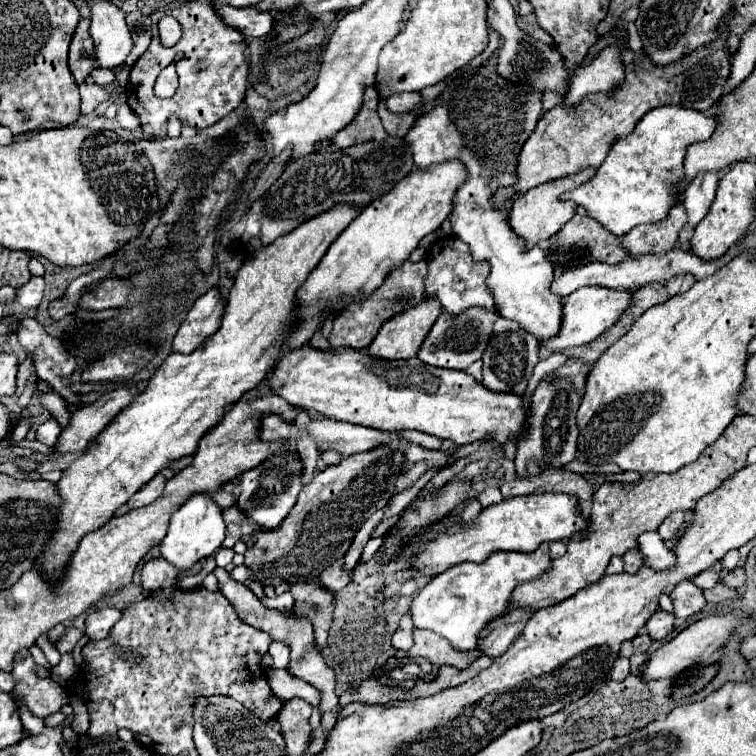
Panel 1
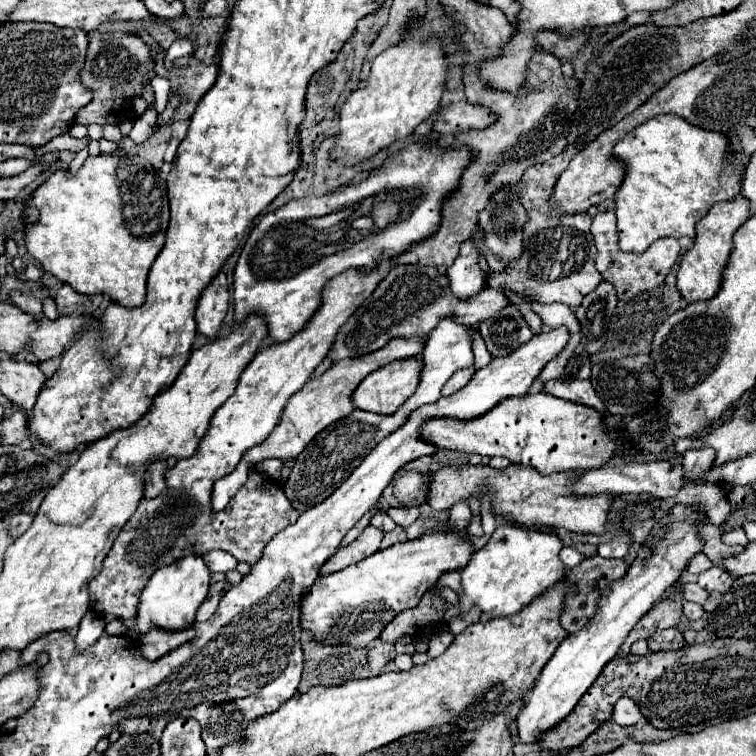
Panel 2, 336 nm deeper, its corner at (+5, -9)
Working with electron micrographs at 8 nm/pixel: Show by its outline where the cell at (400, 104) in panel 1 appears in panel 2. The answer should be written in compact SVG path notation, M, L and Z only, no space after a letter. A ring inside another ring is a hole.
M453 103L445 109L439 111L437 121L433 131L453 137L461 131L471 131L471 129L485 129L491 123L497 121L497 115L491 113L483 105L471 105L471 103Z

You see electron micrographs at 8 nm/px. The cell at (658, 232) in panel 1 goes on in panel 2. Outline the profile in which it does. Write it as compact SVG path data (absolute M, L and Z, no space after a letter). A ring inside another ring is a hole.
M609 197L599 203L599 213L593 217L593 225L591 225L591 235L593 235L595 247L597 247L597 257L595 257L597 271L603 275L603 279L611 279L611 283L615 283L615 287L619 291L619 299L627 301L643 291L659 287L665 281L671 267L675 265L675 261L681 253L681 247L679 247L677 239L667 237L667 239L655 241L645 253L639 253L639 255L619 251L615 207L615 197Z

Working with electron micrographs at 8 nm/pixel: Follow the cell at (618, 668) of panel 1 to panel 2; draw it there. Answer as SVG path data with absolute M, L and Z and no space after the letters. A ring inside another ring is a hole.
M621 697L617 703L615 703L615 709L613 709L613 721L621 727L631 727L631 725L637 725L637 721L641 719L641 713L639 713L639 707L629 699L629 697Z

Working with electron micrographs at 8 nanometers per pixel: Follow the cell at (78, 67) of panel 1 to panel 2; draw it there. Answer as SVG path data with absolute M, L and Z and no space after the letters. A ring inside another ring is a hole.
M99 33L91 35L89 49L87 49L87 61L81 71L81 81L85 87L91 87L93 91L93 101L83 107L77 113L77 123L89 125L89 123L99 123L107 125L117 121L117 117L123 117L131 113L131 99L141 97L143 93L143 77L151 81L155 77L155 59L149 51L149 47L141 41L137 35L127 35L127 33Z

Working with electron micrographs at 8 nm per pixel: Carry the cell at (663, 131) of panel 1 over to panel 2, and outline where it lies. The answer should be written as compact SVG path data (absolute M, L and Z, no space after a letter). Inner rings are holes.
M659 115L631 131L613 149L627 163L627 175L617 191L619 247L643 253L661 237L695 237L697 221L719 201L741 193L743 165L731 163L731 145L725 135L703 131L675 115Z

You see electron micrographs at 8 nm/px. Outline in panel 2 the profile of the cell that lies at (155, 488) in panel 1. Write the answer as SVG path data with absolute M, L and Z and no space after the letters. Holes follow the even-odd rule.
M155 461L147 467L147 473L145 473L145 497L147 499L151 499L163 491L165 471L167 471L167 461Z

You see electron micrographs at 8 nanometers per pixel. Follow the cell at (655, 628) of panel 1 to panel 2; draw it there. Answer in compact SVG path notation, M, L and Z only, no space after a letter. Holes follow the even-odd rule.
M663 629L657 631L651 639L649 639L649 649L651 651L675 651L685 647L685 639L681 629Z

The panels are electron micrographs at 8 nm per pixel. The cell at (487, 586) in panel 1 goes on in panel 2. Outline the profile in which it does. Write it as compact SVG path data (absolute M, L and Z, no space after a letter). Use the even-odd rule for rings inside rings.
M501 523L493 531L487 545L477 551L461 571L461 611L467 611L471 605L479 605L489 617L513 615L521 611L521 607L529 605L533 599L543 595L543 591L565 579L565 565L559 559L559 551L563 547L563 541L555 533Z

